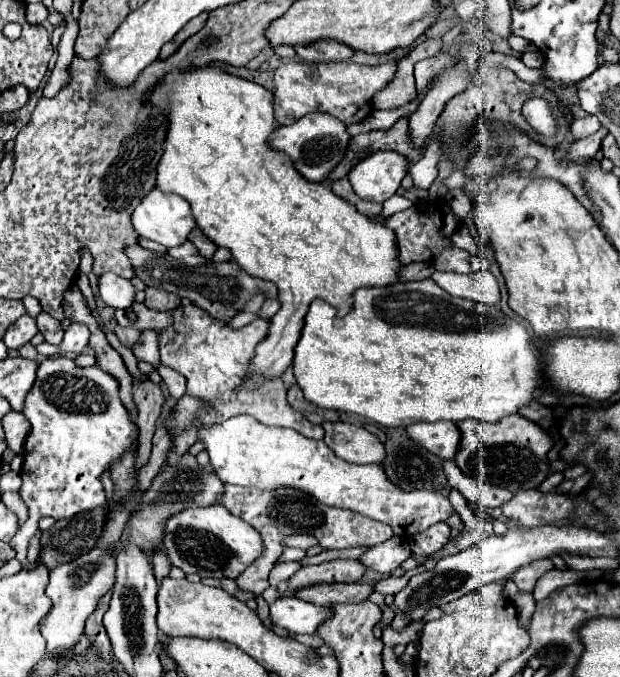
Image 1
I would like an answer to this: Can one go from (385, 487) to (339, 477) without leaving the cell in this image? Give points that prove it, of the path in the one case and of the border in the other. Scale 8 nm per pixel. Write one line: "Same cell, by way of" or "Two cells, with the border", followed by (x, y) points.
Same cell, by way of (359, 473)

